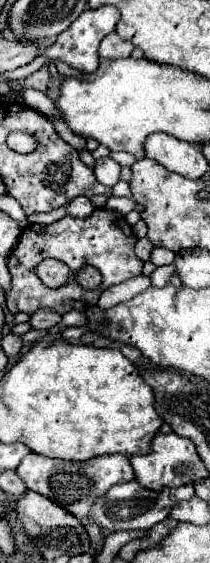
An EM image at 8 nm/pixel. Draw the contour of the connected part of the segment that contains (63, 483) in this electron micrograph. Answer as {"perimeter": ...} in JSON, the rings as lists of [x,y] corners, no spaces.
{"perimeter":[[[28,453],[20,463],[20,467],[16,469],[16,473],[22,477],[22,481],[28,485],[30,491],[50,497],[54,503],[68,509],[74,517],[78,517],[80,523],[88,529],[94,547],[98,547],[98,539],[102,531],[98,529],[96,523],[88,519],[88,509],[92,507],[92,501],[104,495],[112,485],[134,479],[134,469],[126,455],[100,455],[100,457],[94,457],[92,461],[78,463],[78,461],[64,461],[64,459],[46,459],[46,457],[40,457],[38,453]]]}

